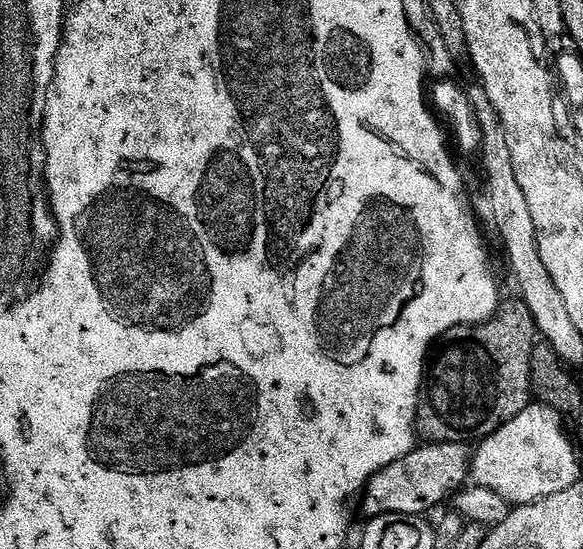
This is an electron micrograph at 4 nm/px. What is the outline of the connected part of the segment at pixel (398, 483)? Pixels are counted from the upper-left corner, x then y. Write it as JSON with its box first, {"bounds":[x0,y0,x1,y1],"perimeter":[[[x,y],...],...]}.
{"bounds":[363,442,469,519],"perimeter":[[[432,442],[430,444],[423,444],[423,447],[413,448],[408,454],[396,457],[395,461],[387,463],[387,467],[384,470],[376,470],[372,473],[371,477],[366,479],[365,491],[367,490],[367,495],[363,498],[363,510],[367,513],[366,517],[368,519],[373,519],[379,517],[381,514],[402,514],[404,516],[423,516],[428,512],[426,510],[431,510],[434,508],[438,502],[443,501],[449,494],[454,495],[456,491],[464,485],[463,481],[468,481],[469,478],[469,450],[468,447],[461,442]]]}

